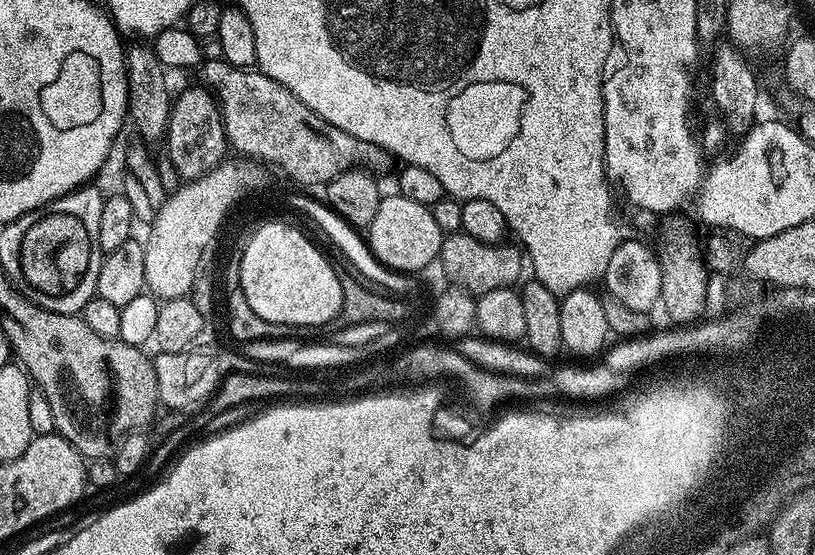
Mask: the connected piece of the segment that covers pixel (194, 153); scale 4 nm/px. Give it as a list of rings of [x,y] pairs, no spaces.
[[[188,88],[180,97],[177,95],[171,101],[169,110],[166,135],[168,160],[184,182],[198,180],[220,167],[226,160],[224,151],[230,148],[228,136],[224,133],[224,123],[220,121],[219,105],[209,91],[200,88]]]

